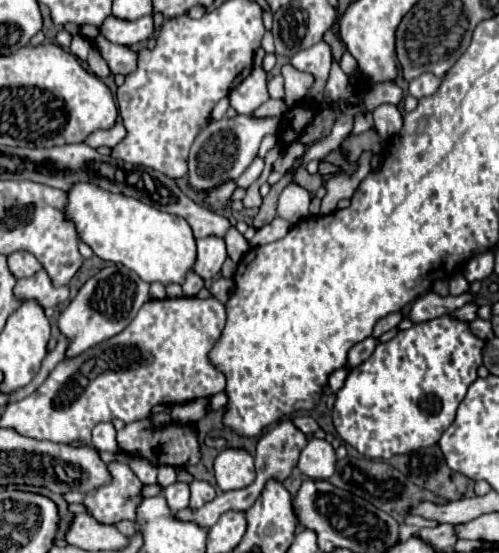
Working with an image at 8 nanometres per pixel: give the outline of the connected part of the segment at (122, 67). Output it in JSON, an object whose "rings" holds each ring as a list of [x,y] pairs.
{"rings":[[[81,25],[79,35],[93,43],[93,47],[99,51],[99,55],[107,61],[113,75],[125,75],[127,77],[137,69],[139,53],[133,51],[131,47],[127,47],[127,45],[117,45],[117,43],[107,41],[97,27]]]}

